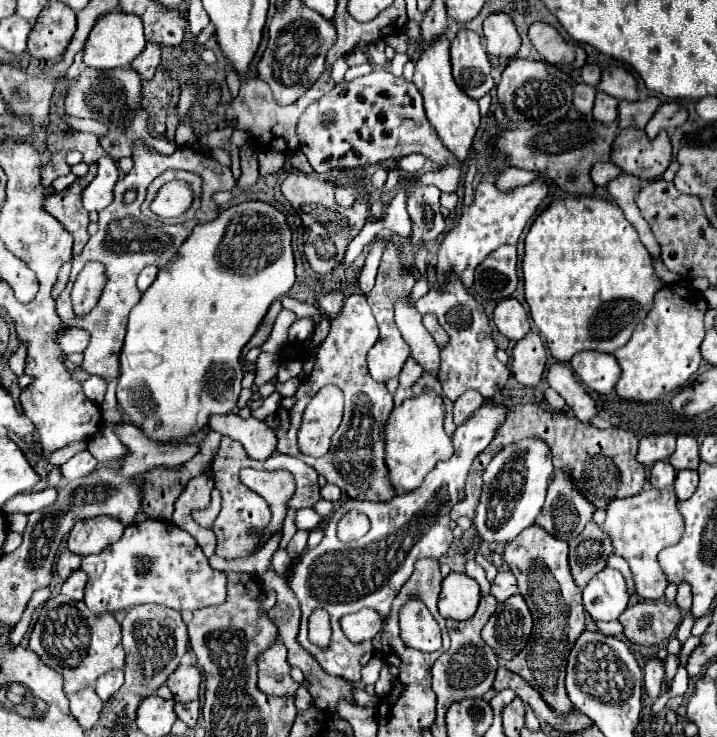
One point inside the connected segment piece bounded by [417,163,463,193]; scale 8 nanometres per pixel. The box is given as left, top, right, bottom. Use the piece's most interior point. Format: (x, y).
(447, 178)

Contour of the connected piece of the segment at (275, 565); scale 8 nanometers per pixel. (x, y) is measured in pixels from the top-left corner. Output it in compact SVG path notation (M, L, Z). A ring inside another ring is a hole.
M279 547L272 557L271 568L276 573L282 574L287 571L291 563L292 559L289 557L287 549Z

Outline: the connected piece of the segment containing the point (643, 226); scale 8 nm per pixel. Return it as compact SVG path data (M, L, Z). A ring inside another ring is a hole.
M619 175L615 177L609 185L607 185L607 193L611 197L611 201L615 205L619 205L625 213L625 217L631 221L631 225L639 231L639 237L643 241L643 245L647 247L647 251L653 255L653 259L659 259L661 255L661 249L659 249L659 243L657 239L653 237L653 231L651 227L647 225L647 221L641 217L639 209L635 207L635 193L639 191L639 179L637 177L631 177L631 175Z

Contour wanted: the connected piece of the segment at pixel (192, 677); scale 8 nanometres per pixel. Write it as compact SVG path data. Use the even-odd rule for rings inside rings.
M179 665L177 671L167 679L167 687L173 693L175 703L189 703L199 699L201 679L201 671L195 665Z

